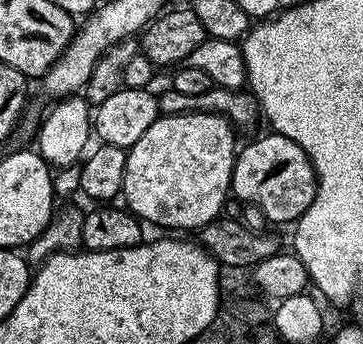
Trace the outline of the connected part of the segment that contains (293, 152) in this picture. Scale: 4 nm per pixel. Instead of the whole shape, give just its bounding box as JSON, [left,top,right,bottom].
[231,133,317,225]

